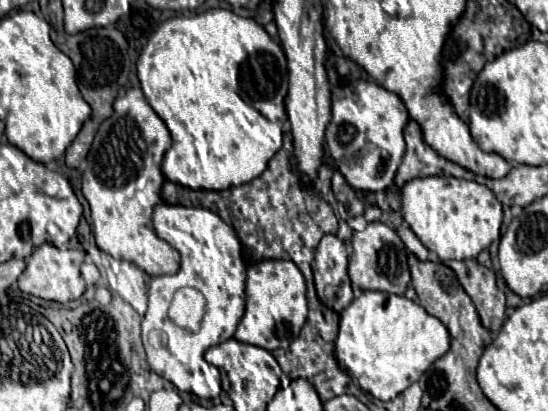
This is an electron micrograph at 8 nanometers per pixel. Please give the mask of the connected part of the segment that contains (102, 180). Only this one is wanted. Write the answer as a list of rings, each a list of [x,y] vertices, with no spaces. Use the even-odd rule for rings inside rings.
[[[129,89],[123,97],[115,99],[115,113],[105,119],[95,135],[95,141],[87,155],[87,169],[83,171],[83,197],[91,207],[91,221],[95,229],[97,247],[115,259],[125,259],[147,271],[149,275],[173,275],[179,271],[179,253],[163,239],[159,239],[151,225],[151,213],[161,203],[161,185],[165,181],[161,173],[161,161],[171,147],[169,129],[163,119],[145,101],[141,89]]]

